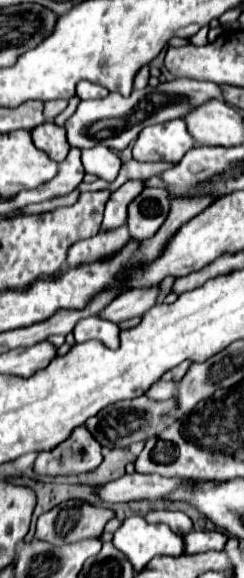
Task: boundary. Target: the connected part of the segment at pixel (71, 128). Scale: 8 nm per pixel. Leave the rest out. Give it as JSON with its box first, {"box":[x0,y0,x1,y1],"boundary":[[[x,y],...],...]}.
{"box":[65,79,221,149],"boundary":[[[175,79],[167,83],[167,91],[163,93],[163,83],[157,87],[145,87],[145,89],[133,89],[129,97],[121,97],[119,93],[111,93],[105,99],[93,99],[93,101],[81,101],[77,111],[65,121],[67,139],[71,147],[77,149],[91,149],[95,145],[105,145],[109,149],[125,149],[131,141],[137,139],[137,135],[149,127],[163,121],[179,119],[187,115],[191,109],[203,105],[209,99],[221,99],[219,85],[211,81],[195,81],[195,79]]]}

